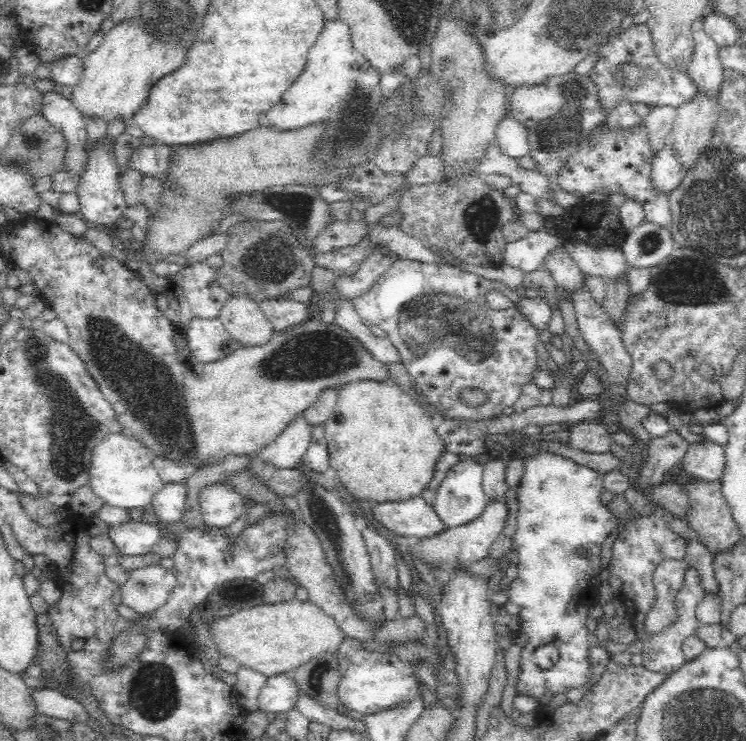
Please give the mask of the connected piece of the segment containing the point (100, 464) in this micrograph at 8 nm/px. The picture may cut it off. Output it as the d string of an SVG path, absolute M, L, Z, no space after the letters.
M109 431L92 444L87 485L105 505L120 509L148 509L153 498L163 490L165 484L148 449L140 441L125 431Z

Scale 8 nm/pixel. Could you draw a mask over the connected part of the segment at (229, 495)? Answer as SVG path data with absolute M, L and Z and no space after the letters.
M207 485L199 493L200 513L205 525L225 531L245 513L245 506L236 494L222 485Z

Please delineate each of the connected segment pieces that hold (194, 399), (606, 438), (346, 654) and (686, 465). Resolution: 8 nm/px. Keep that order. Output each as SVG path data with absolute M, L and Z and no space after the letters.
M314 314L299 325L288 328L286 331L276 332L275 335L262 346L247 347L240 345L232 354L218 359L216 362L200 363L196 361L194 365L188 367L187 377L184 381L185 397L188 407L187 414L190 415L192 426L194 426L195 441L198 442L199 445L199 454L207 455L210 458L216 458L220 461L229 454L245 453L254 455L260 446L264 446L266 442L274 440L274 438L284 430L284 427L288 426L289 422L297 418L298 414L314 406L315 402L319 400L319 396L326 391L338 393L339 390L345 386L360 381L376 381L382 384L397 385L394 380L392 380L392 374L390 374L388 366L386 366L384 362L380 362L380 359L376 358L375 354L372 354L372 351L368 350L368 347L364 346L364 343L360 342L359 338L356 338L356 335L350 334L350 332L344 330L343 327L337 325L335 322L330 324L324 323L317 314Z
M584 421L575 424L569 432L569 445L588 454L602 454L611 450L613 439L604 421Z
M349 639L336 653L339 660L337 693L344 711L354 710L360 714L374 714L396 702L412 698L418 691L417 682L411 665L399 655L380 655L380 653L359 652L358 641Z
M708 440L701 443L692 443L688 452L679 462L686 482L704 481L711 483L720 481L725 469L724 449Z

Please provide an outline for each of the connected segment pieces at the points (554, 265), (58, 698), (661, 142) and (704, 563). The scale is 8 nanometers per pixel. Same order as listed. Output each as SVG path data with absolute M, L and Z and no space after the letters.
M564 245L551 251L546 258L544 267L551 272L555 286L562 288L571 296L584 294L583 292L588 289L584 283L585 274L568 257Z
M54 688L33 689L33 697L38 704L41 714L59 718L60 720L74 720L74 718L89 718L82 705L64 696Z
M655 106L642 118L648 135L648 145L655 158L668 147L668 137L674 118L676 118L676 109L672 106Z
M682 538L685 542L683 562L688 569L692 568L696 572L698 583L704 594L712 595L723 603L722 589L714 571L715 558L697 539Z

